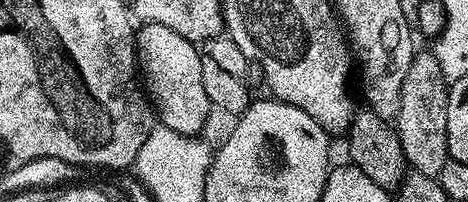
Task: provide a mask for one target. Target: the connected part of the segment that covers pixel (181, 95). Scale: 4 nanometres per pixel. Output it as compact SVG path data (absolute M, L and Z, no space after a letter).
M159 23L141 25L135 33L140 76L146 83L146 91L159 99L159 110L165 113L163 121L171 131L179 131L188 137L198 136L209 121L211 106L207 91L203 91L201 54L194 42L175 35L171 27L159 27Z

